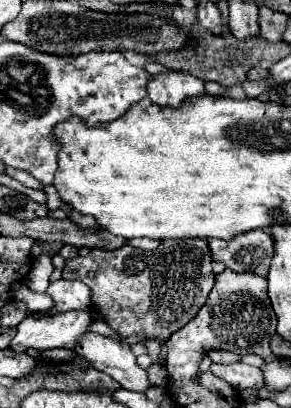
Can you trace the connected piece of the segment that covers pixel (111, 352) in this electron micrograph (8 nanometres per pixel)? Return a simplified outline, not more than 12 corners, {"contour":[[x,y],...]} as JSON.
{"contour":[[89,332],[77,354],[123,388],[153,384],[127,344]]}

